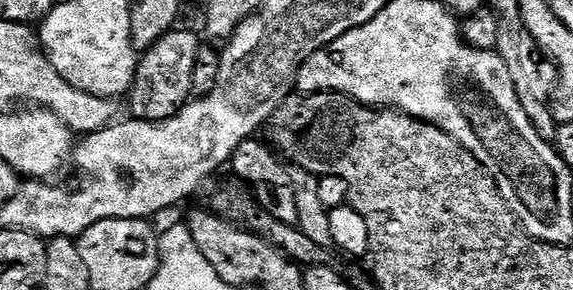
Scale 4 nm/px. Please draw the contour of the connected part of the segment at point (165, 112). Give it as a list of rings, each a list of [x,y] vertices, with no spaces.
[[[176,28],[161,36],[157,44],[145,51],[138,59],[135,79],[129,91],[132,119],[140,122],[163,122],[187,105],[192,97],[193,64],[197,60],[200,45],[201,39],[193,31]]]

